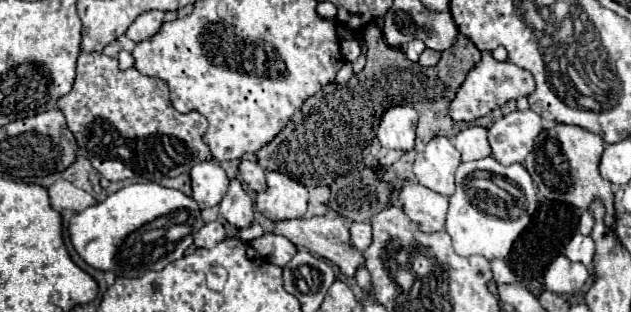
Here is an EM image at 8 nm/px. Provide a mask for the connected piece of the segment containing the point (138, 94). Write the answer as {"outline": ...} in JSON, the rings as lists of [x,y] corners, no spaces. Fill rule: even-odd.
{"outline":[[[82,53],[78,57],[72,91],[58,99],[58,107],[66,115],[68,129],[78,141],[78,155],[86,157],[92,167],[110,181],[132,177],[156,181],[156,173],[162,177],[176,177],[180,173],[188,173],[194,163],[210,159],[210,149],[202,141],[202,133],[206,131],[208,121],[200,113],[178,113],[170,103],[168,85],[162,79],[146,77],[136,69],[122,71],[116,57],[108,57],[104,53]]]}

